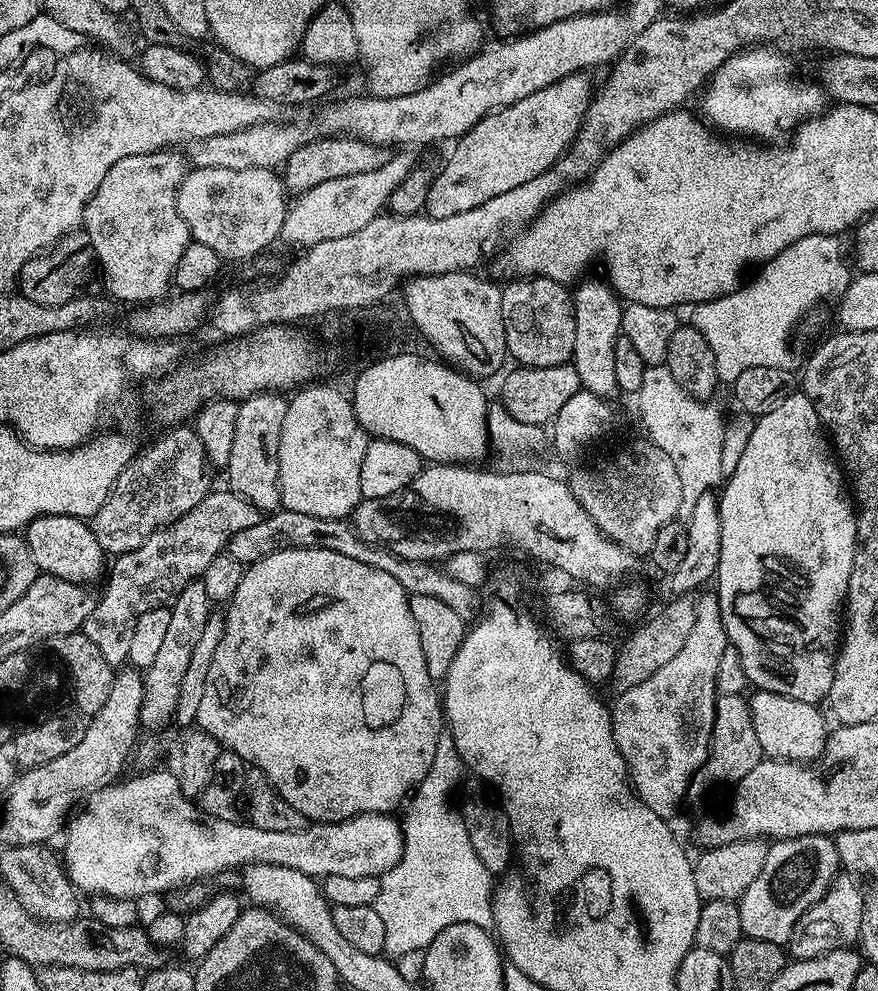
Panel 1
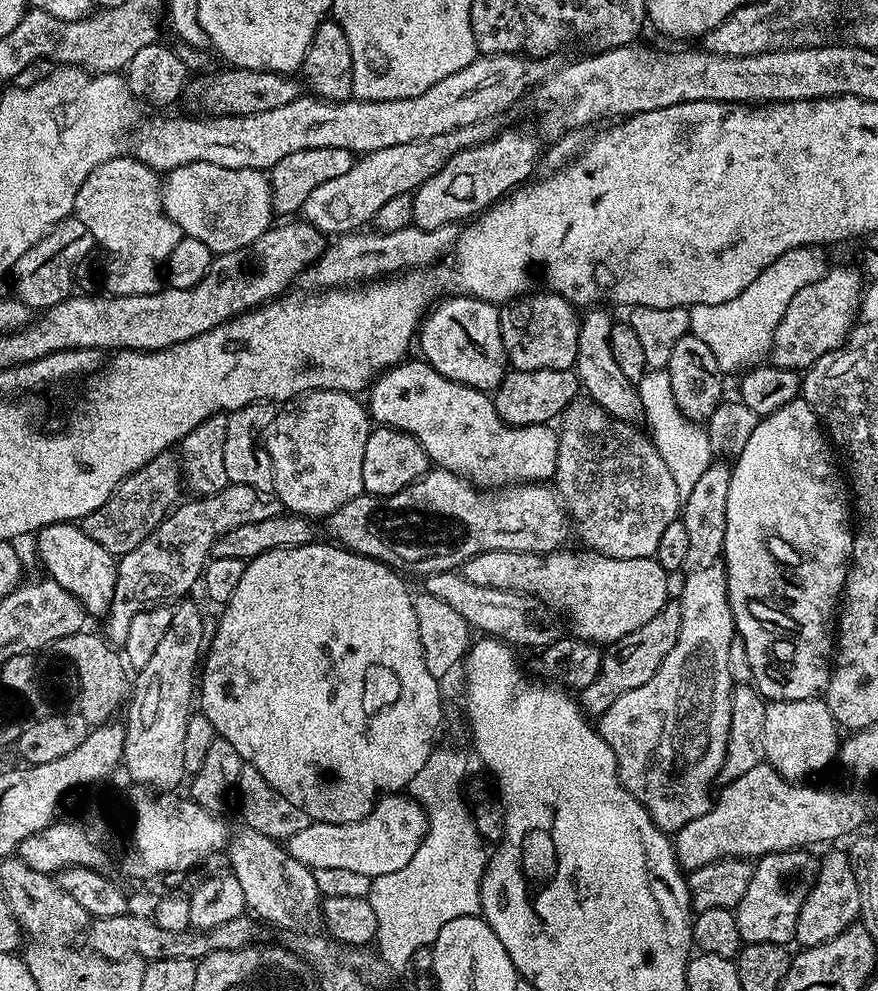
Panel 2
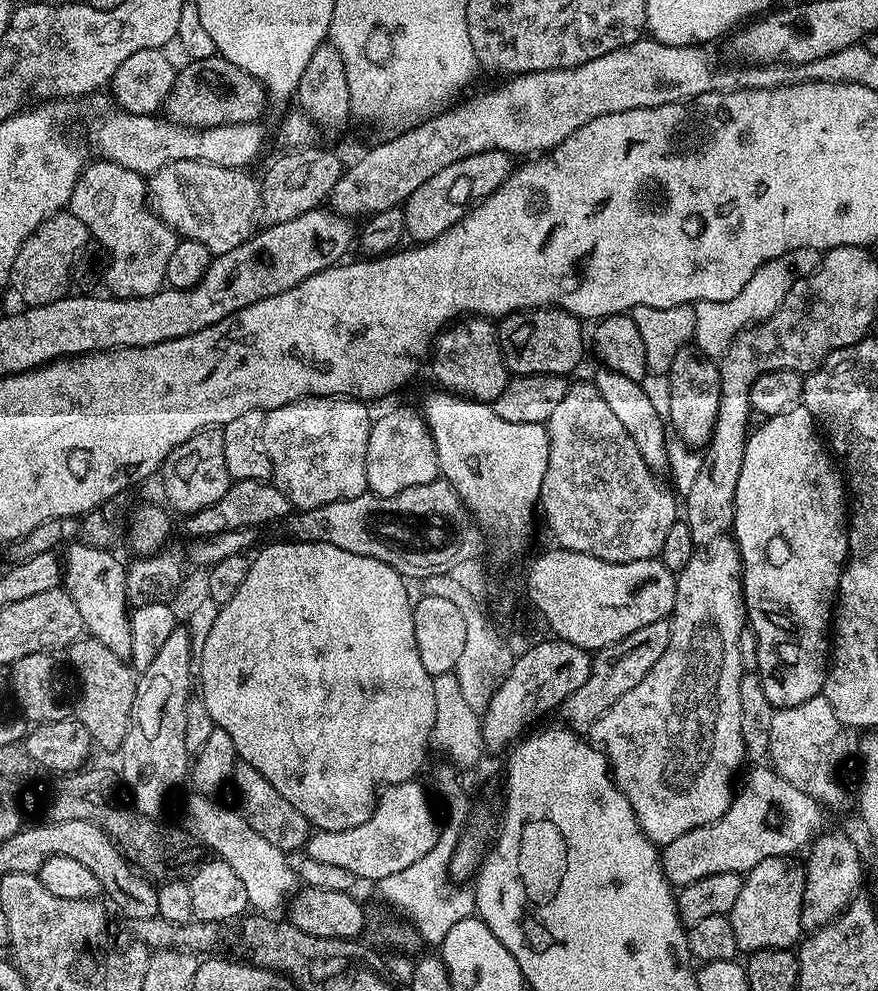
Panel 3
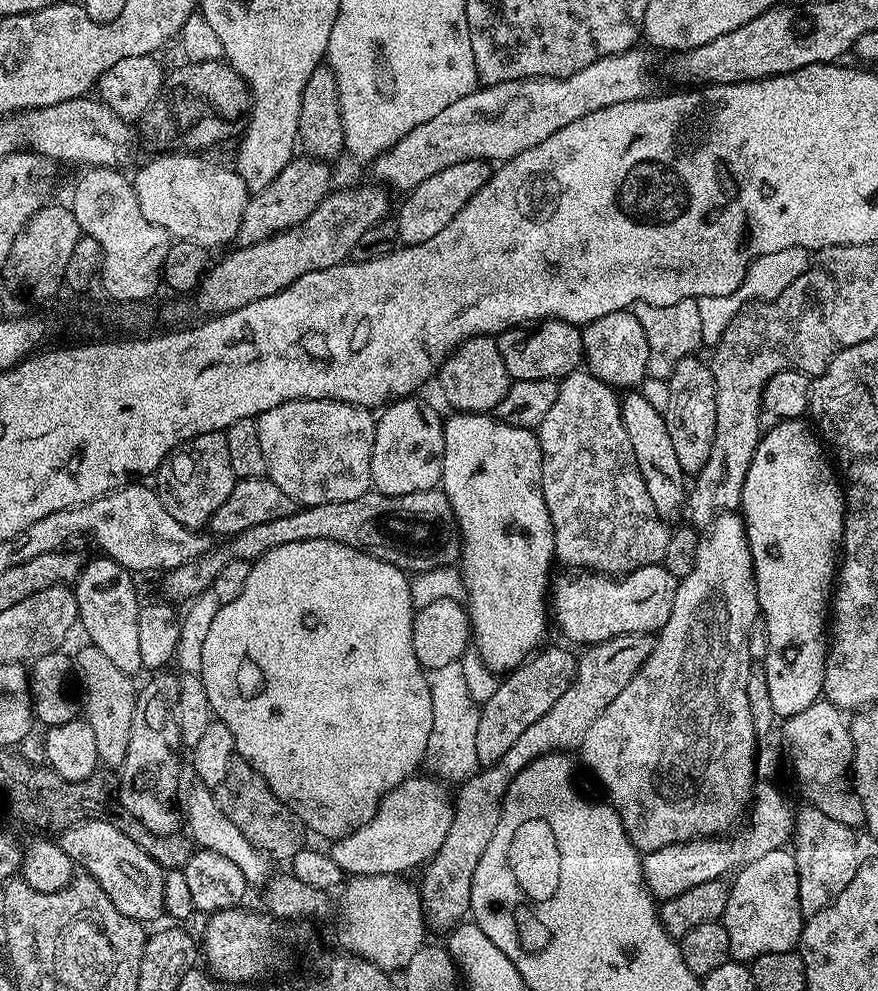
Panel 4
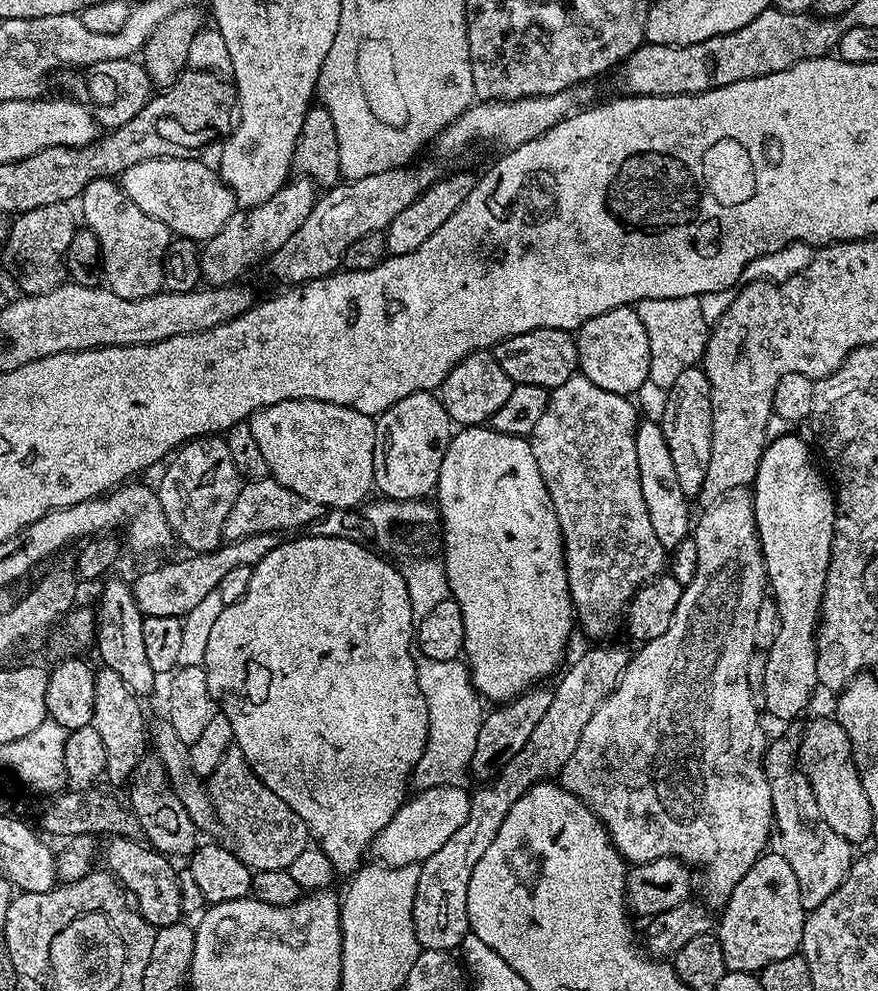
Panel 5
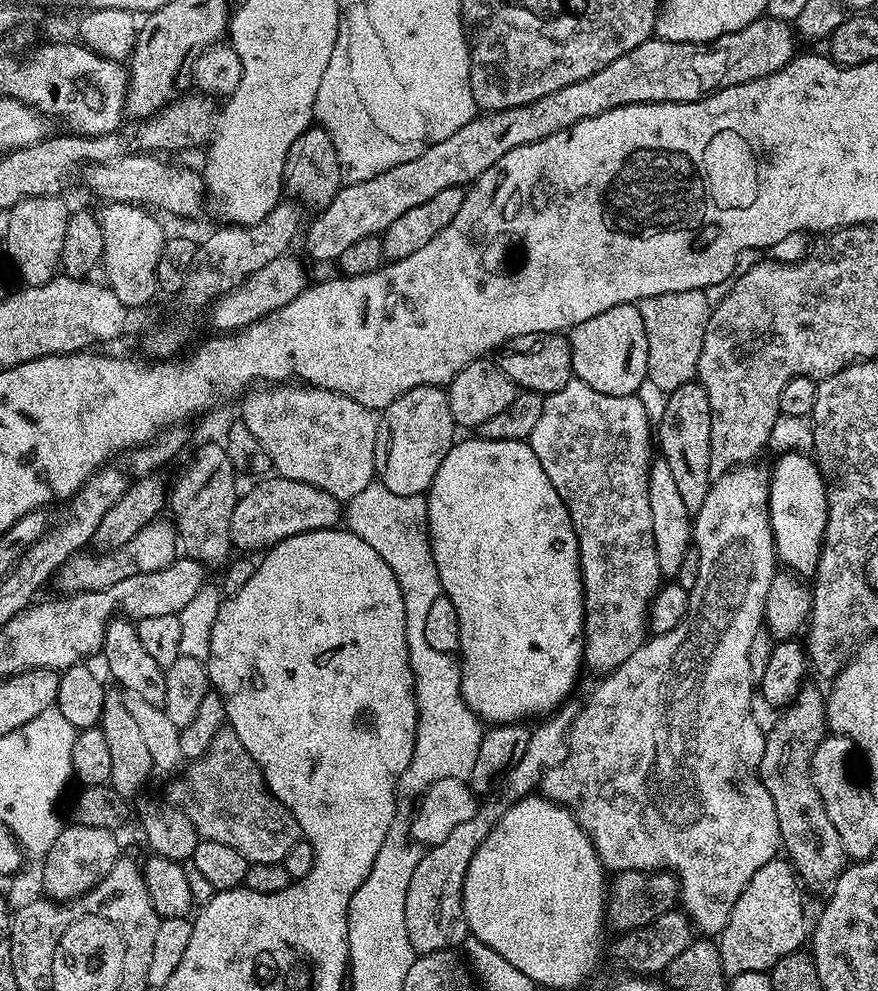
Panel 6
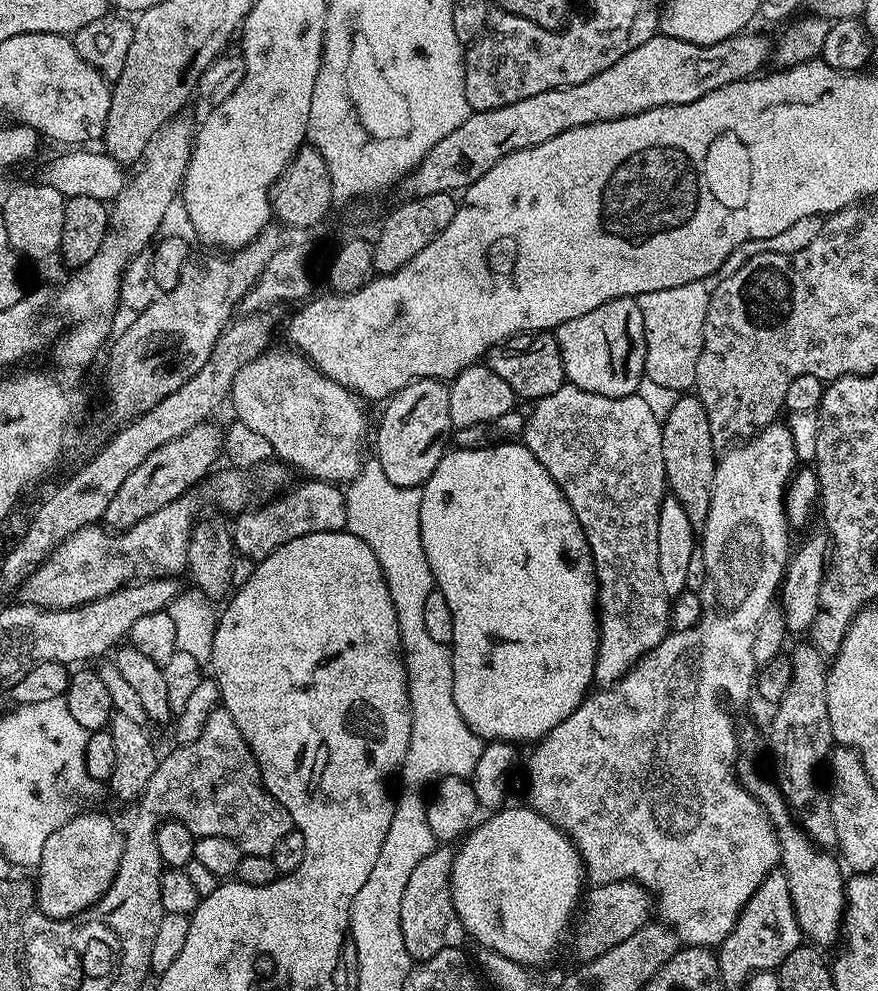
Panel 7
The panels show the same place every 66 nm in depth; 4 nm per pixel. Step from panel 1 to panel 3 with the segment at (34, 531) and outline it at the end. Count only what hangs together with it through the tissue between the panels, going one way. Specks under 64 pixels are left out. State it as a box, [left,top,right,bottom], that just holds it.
[62,542,130,660]

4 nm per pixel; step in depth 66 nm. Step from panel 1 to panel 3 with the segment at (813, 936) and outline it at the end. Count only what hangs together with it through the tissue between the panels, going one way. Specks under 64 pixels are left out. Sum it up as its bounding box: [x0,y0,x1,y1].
[800,830,860,934]

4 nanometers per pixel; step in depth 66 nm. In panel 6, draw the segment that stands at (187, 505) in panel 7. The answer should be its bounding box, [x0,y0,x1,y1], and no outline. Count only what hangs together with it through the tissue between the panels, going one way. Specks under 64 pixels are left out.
[58,518,178,593]

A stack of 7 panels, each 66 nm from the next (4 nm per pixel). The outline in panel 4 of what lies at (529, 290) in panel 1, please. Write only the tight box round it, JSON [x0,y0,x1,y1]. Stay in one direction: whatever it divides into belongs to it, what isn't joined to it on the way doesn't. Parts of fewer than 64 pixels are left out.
[495,320,584,382]

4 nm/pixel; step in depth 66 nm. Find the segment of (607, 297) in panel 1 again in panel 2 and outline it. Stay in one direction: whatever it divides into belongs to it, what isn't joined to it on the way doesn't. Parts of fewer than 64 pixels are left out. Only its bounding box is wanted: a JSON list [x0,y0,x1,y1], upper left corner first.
[574,306,643,422]

